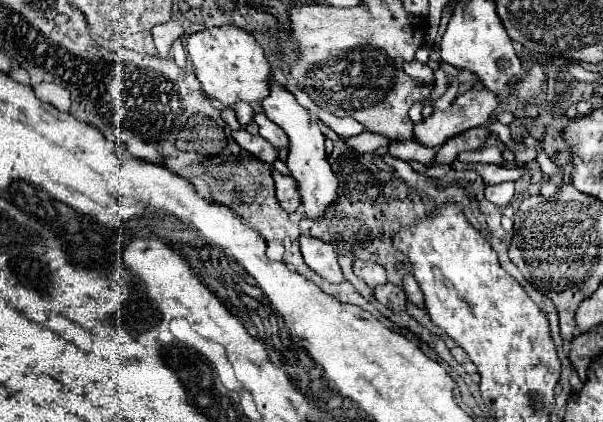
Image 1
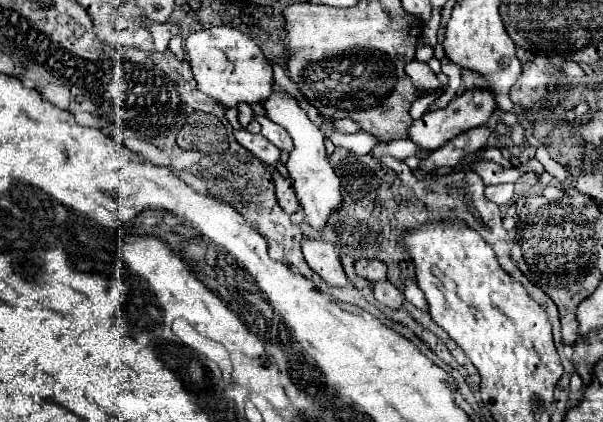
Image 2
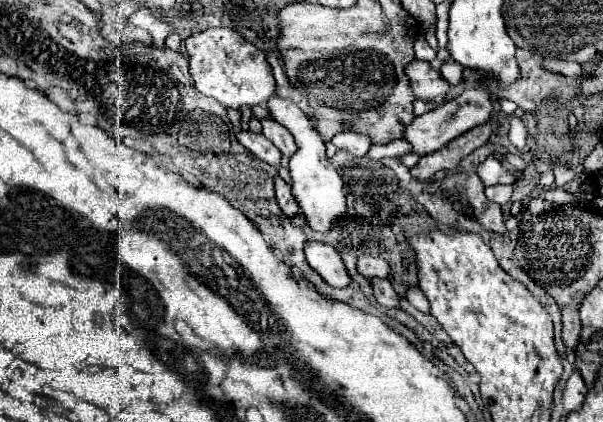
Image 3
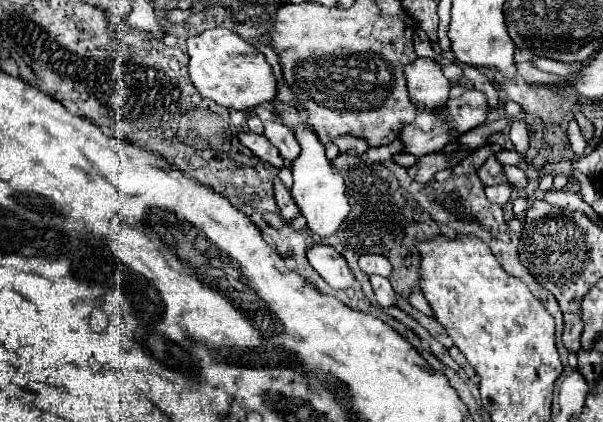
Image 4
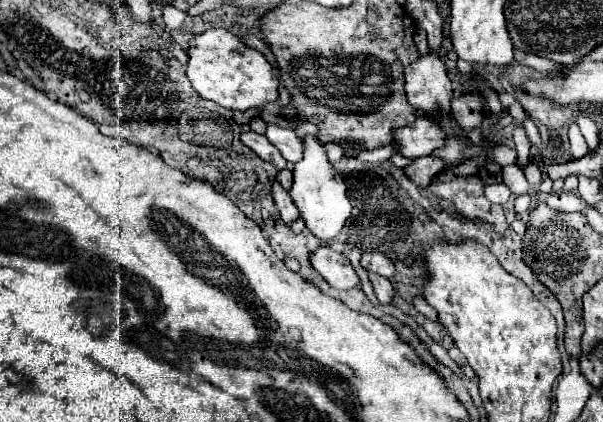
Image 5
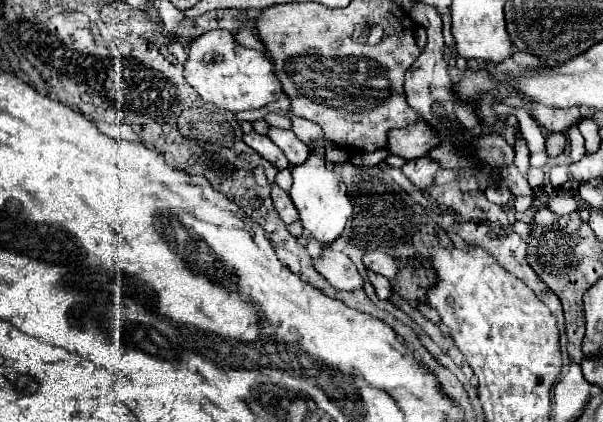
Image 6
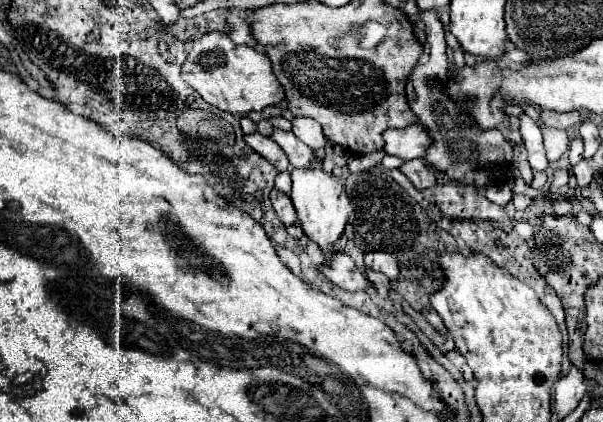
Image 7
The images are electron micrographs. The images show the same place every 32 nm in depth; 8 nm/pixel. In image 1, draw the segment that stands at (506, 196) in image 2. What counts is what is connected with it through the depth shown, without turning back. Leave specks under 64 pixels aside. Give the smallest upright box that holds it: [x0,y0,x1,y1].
[486,182,514,206]

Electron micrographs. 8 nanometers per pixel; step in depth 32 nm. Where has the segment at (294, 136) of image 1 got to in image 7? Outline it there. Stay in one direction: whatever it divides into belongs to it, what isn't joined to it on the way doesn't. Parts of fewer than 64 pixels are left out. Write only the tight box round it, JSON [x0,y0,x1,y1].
[290,166,352,262]

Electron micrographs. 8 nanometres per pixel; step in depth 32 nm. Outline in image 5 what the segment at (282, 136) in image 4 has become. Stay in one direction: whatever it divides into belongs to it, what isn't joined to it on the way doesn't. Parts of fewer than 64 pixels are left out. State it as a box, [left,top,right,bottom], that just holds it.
[266,124,304,164]

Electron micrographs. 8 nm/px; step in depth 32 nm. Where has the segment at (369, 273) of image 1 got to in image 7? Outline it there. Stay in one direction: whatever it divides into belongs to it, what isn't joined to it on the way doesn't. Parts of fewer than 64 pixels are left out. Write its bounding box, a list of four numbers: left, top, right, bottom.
[366,254,400,280]

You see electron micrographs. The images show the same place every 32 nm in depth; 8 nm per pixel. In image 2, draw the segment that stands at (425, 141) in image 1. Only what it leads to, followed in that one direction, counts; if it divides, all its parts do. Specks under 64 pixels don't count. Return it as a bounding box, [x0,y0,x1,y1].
[408,88,496,152]

